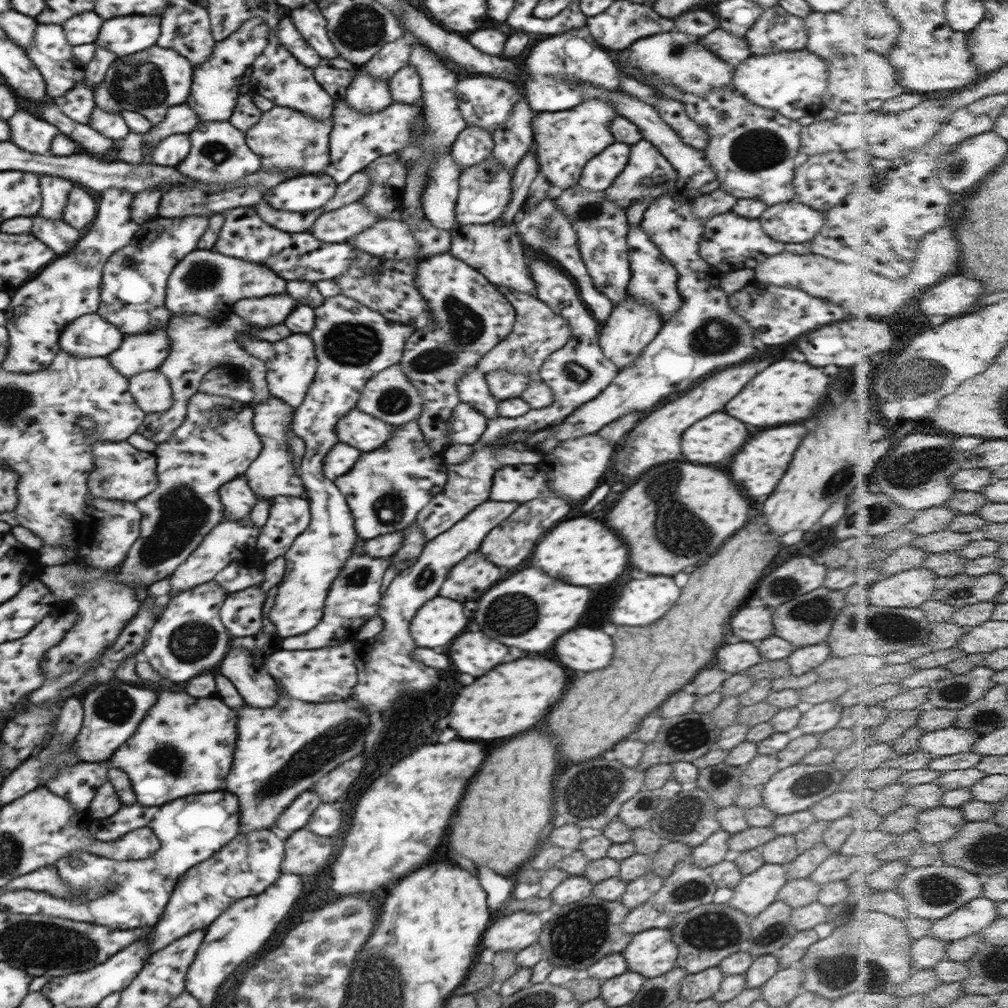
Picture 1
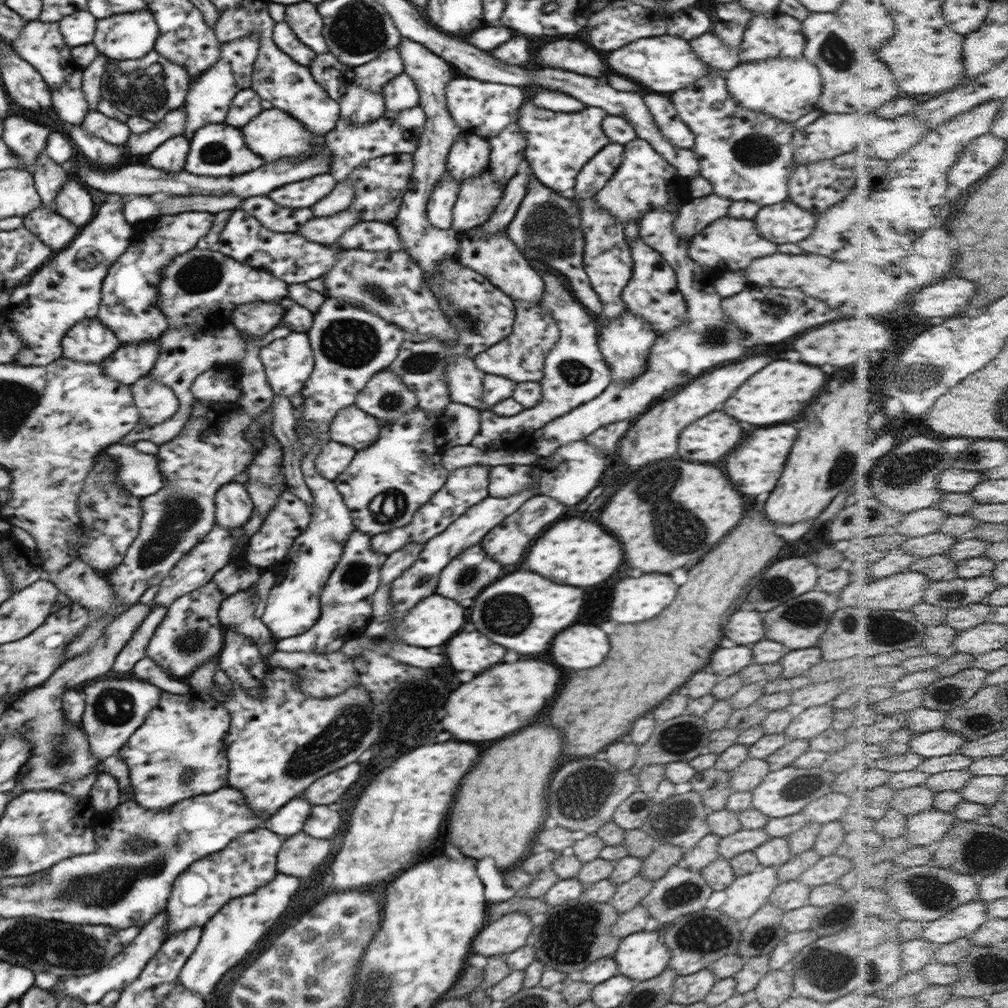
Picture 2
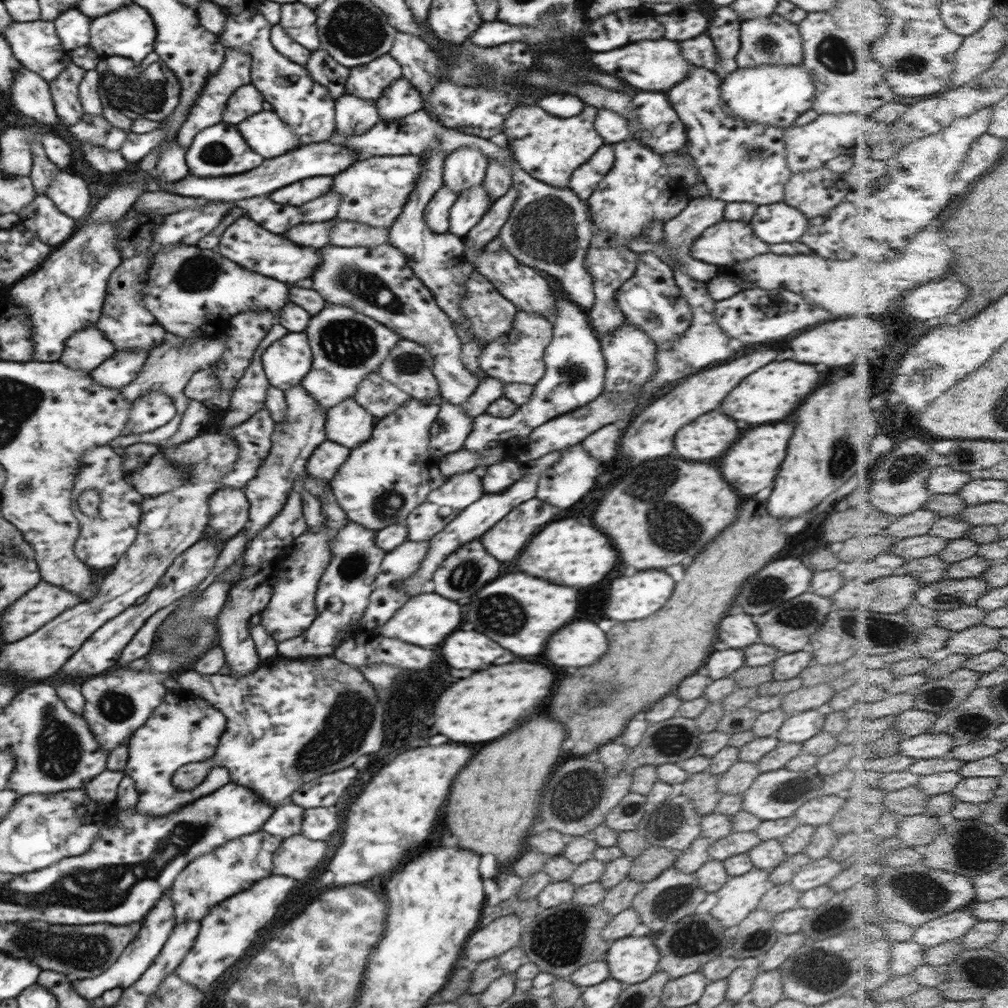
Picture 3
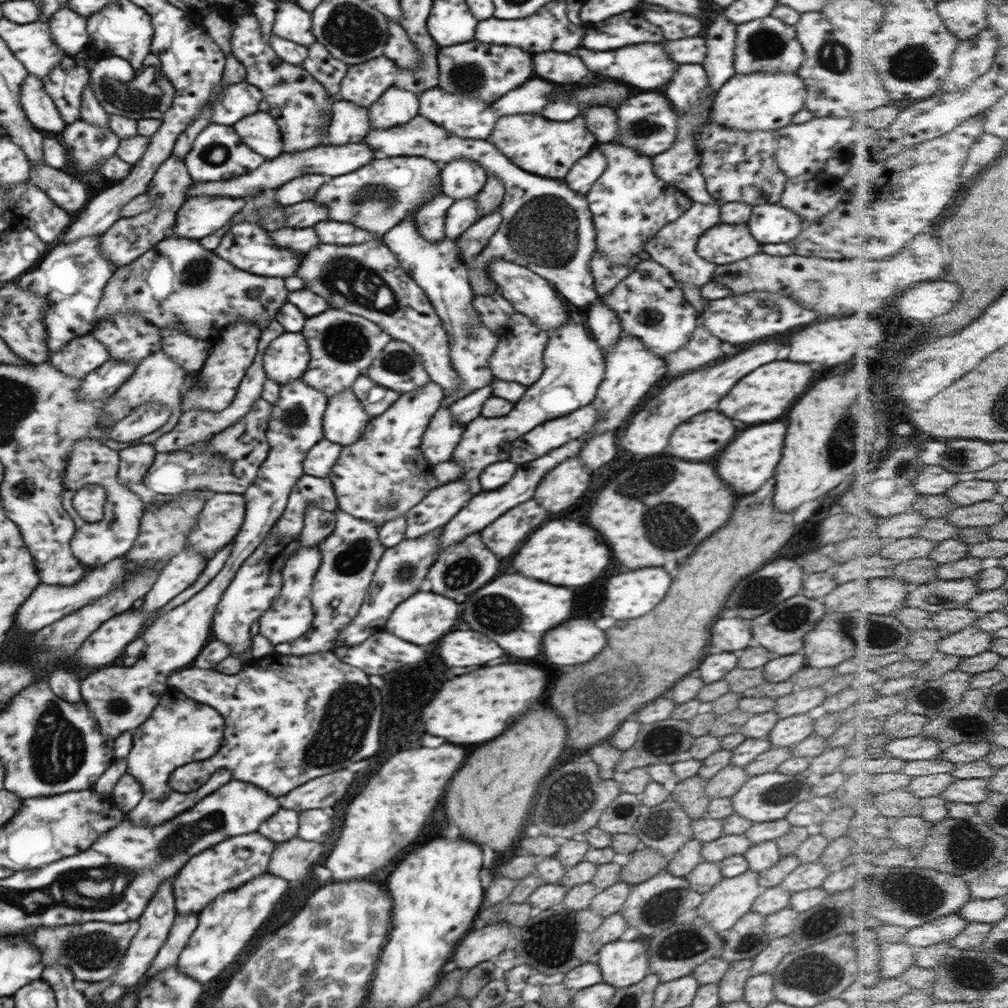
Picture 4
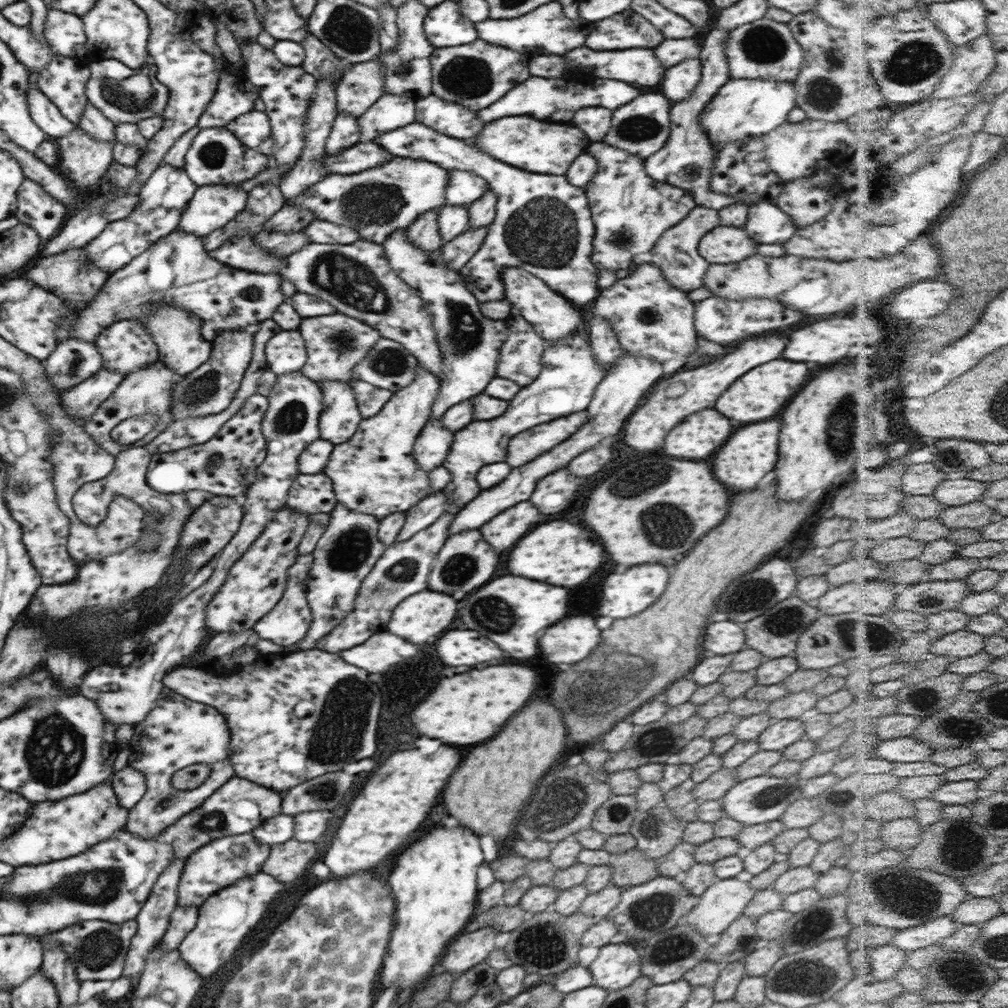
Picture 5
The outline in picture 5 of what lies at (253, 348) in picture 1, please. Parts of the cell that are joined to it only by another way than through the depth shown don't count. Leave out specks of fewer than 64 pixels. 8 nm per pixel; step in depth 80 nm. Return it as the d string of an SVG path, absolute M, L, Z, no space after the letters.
M282 329L265 344L265 357L267 368L277 376L300 371L307 359L302 335Z

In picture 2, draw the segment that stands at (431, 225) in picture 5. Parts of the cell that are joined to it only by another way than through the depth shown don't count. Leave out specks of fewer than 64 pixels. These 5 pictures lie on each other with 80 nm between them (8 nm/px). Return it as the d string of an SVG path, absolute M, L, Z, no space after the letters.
M445 172L438 181L426 206L427 219L434 228L451 230L453 208L458 197L459 183Z

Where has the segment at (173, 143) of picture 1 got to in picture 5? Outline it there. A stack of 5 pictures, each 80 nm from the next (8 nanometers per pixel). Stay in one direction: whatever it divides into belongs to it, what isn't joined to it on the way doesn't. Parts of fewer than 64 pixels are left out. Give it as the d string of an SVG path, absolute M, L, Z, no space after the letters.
M161 164L142 186L138 195L140 204L136 206L136 210L132 210L132 214L124 219L108 223L96 239L86 245L86 257L89 262L110 274L126 266L136 256L146 252L152 244L179 228L178 222L182 212L197 188L182 168Z

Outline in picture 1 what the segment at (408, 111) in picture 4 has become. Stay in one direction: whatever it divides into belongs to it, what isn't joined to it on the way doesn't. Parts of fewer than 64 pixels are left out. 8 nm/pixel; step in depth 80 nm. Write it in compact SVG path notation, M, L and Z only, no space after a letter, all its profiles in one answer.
M411 64L401 68L388 81L393 103L412 105L420 102L420 79L416 69Z

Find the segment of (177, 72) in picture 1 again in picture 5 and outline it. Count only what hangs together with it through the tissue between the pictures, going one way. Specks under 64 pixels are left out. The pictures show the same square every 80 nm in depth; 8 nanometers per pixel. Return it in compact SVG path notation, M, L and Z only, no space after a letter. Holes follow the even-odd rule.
M148 67L140 69L138 74L126 78L126 80L112 80L112 78L92 78L87 80L85 93L87 100L111 120L115 125L123 122L137 124L141 120L150 117L161 116L166 108L169 99L169 90L158 79L154 78L154 68L152 68L152 82L149 80ZM101 100L101 104L96 104Z

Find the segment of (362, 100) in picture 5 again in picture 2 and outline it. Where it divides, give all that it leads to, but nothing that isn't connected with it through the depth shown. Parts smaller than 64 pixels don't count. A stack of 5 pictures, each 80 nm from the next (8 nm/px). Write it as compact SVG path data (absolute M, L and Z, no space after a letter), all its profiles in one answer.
M395 46L374 58L374 60L362 66L353 67L353 69L355 75L352 81L358 86L382 92L382 89L390 80L403 73L404 65L399 50Z

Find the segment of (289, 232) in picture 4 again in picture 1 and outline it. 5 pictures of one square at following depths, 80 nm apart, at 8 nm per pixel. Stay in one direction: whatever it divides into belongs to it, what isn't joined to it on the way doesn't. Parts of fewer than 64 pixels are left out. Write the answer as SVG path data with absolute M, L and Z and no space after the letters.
M357 200L338 210L322 212L309 228L309 233L320 242L347 243L350 238L382 219L368 211L361 200Z

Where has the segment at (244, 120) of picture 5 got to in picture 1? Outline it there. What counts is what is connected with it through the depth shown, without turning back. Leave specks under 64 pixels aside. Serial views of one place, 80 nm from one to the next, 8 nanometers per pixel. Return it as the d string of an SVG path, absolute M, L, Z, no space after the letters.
M275 106L263 111L261 119L245 132L248 148L252 149L261 160L261 168L266 172L272 171L300 171L301 174L316 175L324 173L328 163L329 136L333 127L333 118L314 120L294 108Z

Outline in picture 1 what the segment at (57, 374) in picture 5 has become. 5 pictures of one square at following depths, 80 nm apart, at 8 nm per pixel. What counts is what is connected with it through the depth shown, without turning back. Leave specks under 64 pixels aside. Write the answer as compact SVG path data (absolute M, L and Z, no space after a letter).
M93 313L68 324L60 335L59 345L61 350L74 356L107 357L120 346L122 339L119 328Z

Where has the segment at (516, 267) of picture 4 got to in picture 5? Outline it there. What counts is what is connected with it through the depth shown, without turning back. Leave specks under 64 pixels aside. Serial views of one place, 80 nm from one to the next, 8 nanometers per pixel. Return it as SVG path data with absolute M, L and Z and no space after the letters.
M510 267L501 272L500 278L505 286L507 300L514 311L525 318L547 344L572 336L577 330L582 329L582 318L576 312L574 304L570 304L563 296L552 292L543 280L531 272L526 272L523 268Z

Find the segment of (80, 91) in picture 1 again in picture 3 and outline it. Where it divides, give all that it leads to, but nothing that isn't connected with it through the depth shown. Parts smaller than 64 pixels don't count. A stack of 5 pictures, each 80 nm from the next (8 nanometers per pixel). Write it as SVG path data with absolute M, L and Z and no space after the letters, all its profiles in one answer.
M72 61L66 68L49 82L51 97L59 122L65 126L76 124L83 116L83 106L79 97L79 84L86 74L85 68L80 68Z

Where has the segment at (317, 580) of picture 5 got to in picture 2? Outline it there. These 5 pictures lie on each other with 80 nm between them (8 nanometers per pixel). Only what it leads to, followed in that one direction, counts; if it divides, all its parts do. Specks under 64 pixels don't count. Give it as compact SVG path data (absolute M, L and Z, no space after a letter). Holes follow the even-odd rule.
M354 531L344 543L342 556L337 560L320 595L322 614L318 622L314 624L314 630L308 630L306 634L280 640L273 650L284 652L315 652L316 654L328 654L332 652L330 646L334 640L346 640L356 636L356 628L364 628L370 623L372 614L373 594L379 585L380 569L387 555L374 552L371 547L371 536L363 532ZM346 636L346 638L344 638ZM312 644L312 646L310 646ZM330 648L330 650L328 650Z

